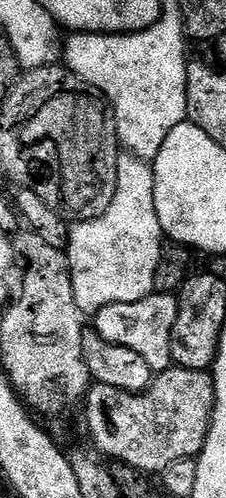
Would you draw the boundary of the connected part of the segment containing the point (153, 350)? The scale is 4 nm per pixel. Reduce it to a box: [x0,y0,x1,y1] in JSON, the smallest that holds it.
[94,292,179,372]

